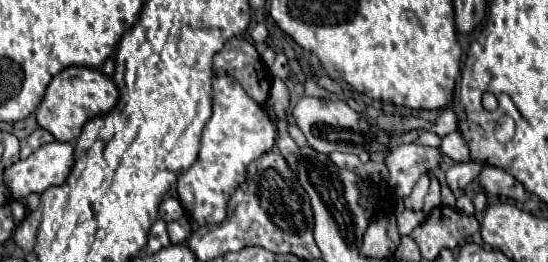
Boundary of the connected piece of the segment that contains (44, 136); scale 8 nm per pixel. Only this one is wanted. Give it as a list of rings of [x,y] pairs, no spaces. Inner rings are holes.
[[[37,129],[37,131],[33,131],[33,133],[21,143],[21,159],[27,159],[35,149],[39,149],[41,145],[51,143],[51,141],[55,141],[55,139],[51,137],[49,131],[45,131],[45,129]]]

